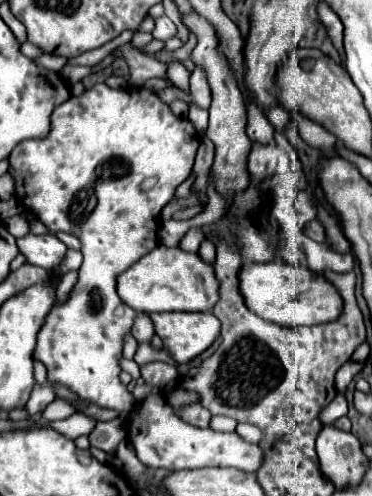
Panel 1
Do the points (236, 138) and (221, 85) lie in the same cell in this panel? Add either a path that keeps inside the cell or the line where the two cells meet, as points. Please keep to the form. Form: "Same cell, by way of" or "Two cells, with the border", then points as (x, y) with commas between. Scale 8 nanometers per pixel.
Same cell, by way of (227, 112)

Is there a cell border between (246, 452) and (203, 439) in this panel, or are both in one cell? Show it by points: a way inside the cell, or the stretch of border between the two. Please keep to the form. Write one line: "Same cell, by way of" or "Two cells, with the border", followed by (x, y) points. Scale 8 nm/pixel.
Same cell, by way of (226, 441)

